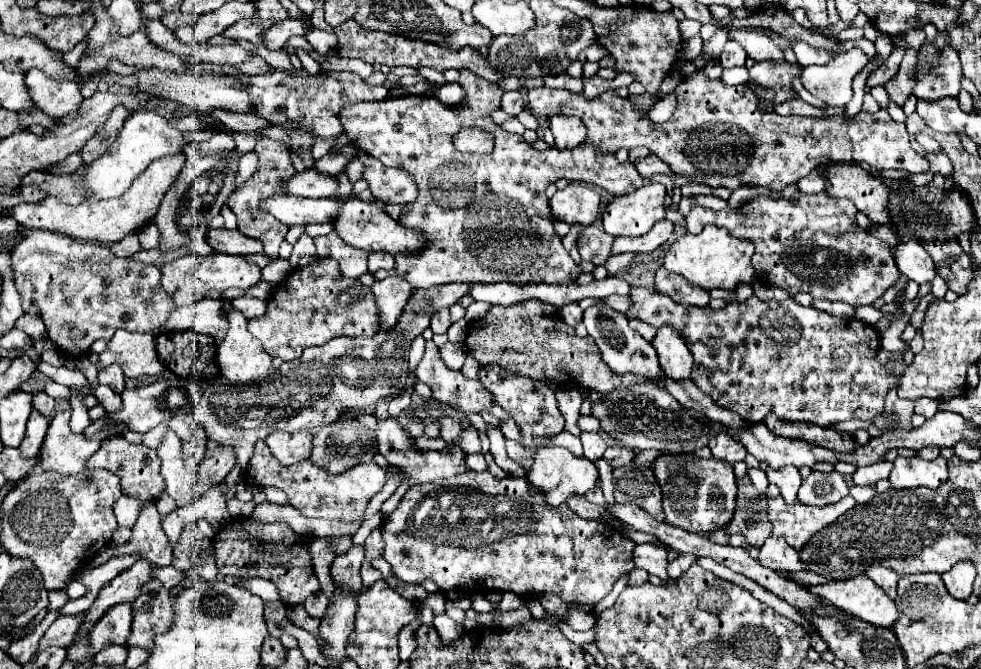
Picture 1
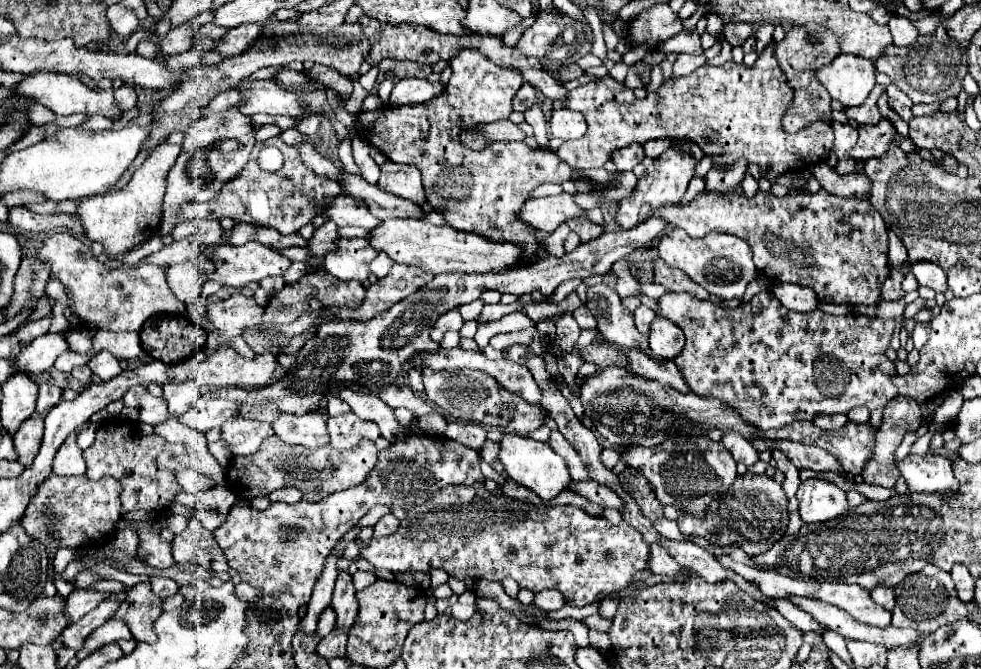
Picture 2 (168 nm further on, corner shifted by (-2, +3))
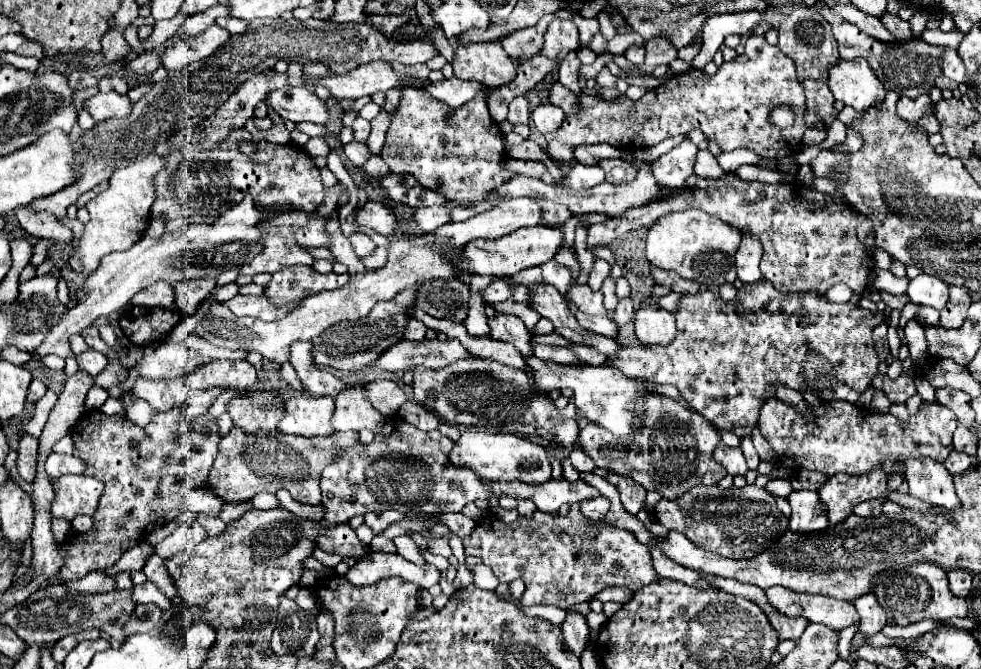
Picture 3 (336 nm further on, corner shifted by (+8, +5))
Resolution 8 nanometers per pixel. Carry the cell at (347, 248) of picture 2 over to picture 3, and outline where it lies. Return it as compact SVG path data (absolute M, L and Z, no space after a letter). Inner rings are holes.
M358 229L356 233L350 235L350 243L352 243L352 247L354 247L358 257L366 257L376 249L376 243L372 241L372 237L362 229Z

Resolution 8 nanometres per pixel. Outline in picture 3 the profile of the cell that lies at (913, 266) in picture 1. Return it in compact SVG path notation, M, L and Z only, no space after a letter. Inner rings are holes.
M918 275L908 283L908 297L918 305L930 305L938 311L948 301L948 285L932 275Z

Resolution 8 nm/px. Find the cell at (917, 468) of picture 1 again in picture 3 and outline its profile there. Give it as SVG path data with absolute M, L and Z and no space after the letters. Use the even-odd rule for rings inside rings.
M920 457L920 459L906 459L904 465L906 465L906 483L910 487L912 497L946 509L960 507L952 475L946 471L942 463L930 457Z

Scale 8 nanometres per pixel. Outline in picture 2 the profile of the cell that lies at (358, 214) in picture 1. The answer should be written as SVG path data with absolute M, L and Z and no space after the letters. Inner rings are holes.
M388 219L372 231L370 243L388 253L396 263L406 263L422 267L428 273L492 273L518 265L526 253L522 245L514 243L494 243L478 233L462 233L450 225L436 227L426 221L414 219Z

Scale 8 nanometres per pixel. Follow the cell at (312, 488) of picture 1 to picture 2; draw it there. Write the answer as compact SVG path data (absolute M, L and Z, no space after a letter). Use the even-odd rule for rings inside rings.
M276 435L264 441L264 445L246 457L232 457L226 467L226 485L240 499L252 501L260 495L270 495L276 489L298 487L302 491L302 499L308 503L316 503L334 491L344 491L348 487L360 485L370 469L378 461L378 449L372 441L360 441L358 447L350 451L336 451L330 445L322 445L318 449L302 449L302 445L286 445Z

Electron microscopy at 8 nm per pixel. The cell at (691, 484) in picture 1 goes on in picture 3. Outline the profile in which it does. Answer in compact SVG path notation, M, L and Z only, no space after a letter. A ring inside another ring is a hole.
M666 395L646 397L646 401L642 401L642 409L646 409L644 423L652 425L638 433L638 437L630 437L630 443L628 437L620 437L620 445L614 445L616 437L594 423L586 423L580 429L578 445L594 459L598 467L632 477L644 489L658 491L666 499L678 499L696 485L716 485L724 477L724 467L720 467L712 455L716 443L720 443L718 429L700 413L680 407Z

